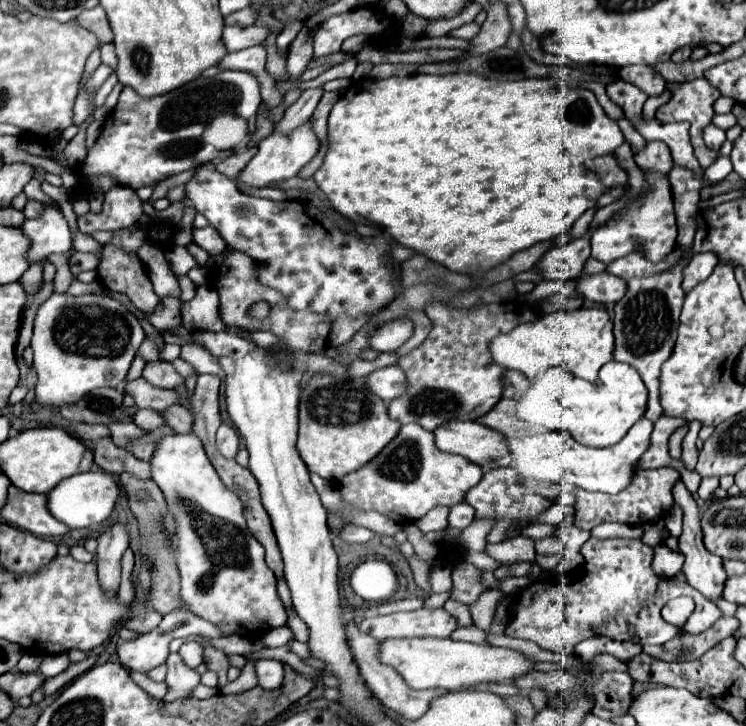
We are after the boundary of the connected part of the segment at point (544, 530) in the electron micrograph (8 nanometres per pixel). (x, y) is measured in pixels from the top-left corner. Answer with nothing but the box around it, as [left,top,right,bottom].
[522,523,556,540]

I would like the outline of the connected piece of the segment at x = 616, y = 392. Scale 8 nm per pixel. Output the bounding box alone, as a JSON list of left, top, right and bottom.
[516,363,648,447]

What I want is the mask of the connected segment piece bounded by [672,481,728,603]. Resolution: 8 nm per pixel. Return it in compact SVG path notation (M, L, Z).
M676 481L674 489L672 489L672 495L674 495L674 501L678 503L678 507L682 509L684 513L684 525L682 525L682 535L678 537L678 547L680 551L686 555L686 561L684 561L684 567L682 571L686 573L688 577L688 583L698 589L708 601L718 601L722 597L722 589L724 589L724 581L728 579L726 573L724 573L724 567L722 567L722 559L712 555L710 551L706 551L704 543L698 541L698 535L702 535L700 531L700 519L702 519L702 509L696 505L694 497L690 495L690 491L684 487L682 481Z

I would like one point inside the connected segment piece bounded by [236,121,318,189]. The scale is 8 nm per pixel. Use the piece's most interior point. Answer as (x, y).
(279, 157)

